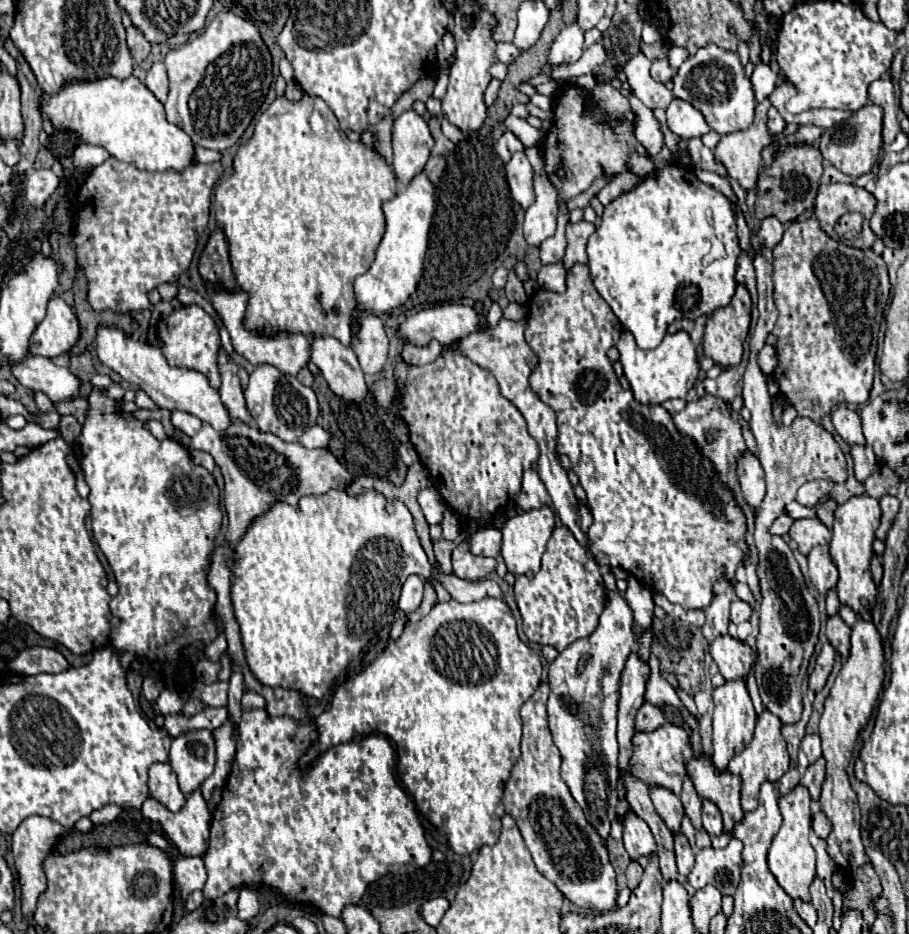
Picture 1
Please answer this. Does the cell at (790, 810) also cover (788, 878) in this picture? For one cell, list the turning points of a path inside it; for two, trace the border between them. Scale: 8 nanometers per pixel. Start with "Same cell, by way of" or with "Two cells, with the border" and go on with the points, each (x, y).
Same cell, by way of (789, 844)

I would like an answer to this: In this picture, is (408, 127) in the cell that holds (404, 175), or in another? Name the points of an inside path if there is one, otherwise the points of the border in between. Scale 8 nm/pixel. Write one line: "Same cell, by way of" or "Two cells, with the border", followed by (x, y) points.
Same cell, by way of (406, 151)

